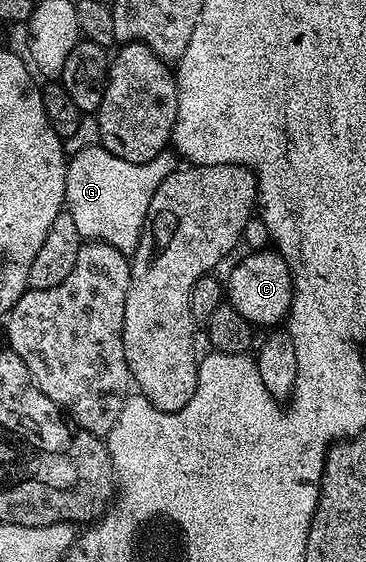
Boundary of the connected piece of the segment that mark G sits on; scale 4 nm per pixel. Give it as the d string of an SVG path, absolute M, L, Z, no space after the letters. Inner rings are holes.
M102 144L87 147L69 158L65 180L66 213L73 216L80 239L107 242L131 256L139 247L153 192L177 169L177 158L165 149L148 162L130 162L113 156Z

